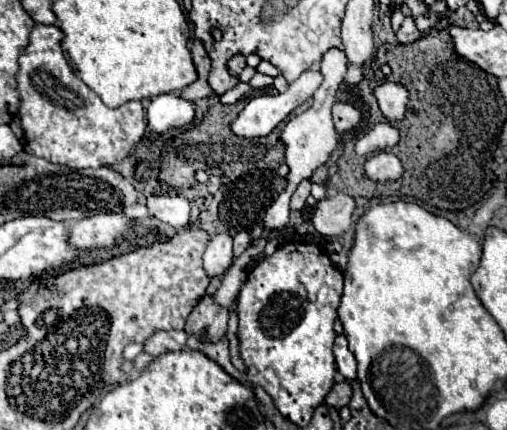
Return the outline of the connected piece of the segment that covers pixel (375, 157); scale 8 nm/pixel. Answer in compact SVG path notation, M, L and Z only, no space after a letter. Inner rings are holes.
M376 152L372 154L364 164L366 178L374 182L386 182L386 180L398 180L404 174L402 162L392 152Z

